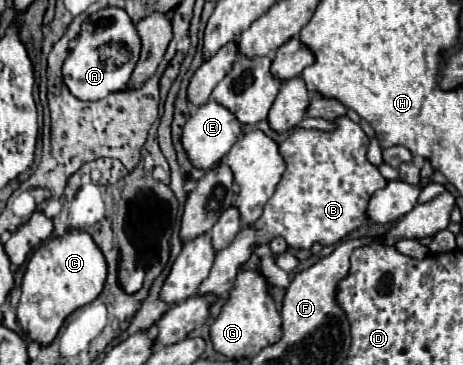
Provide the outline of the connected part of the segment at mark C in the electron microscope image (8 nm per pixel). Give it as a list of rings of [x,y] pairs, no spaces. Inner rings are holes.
[[[72,228],[64,236],[54,236],[40,244],[28,260],[16,312],[20,326],[28,332],[28,338],[40,344],[50,344],[68,314],[98,298],[106,282],[106,272],[106,258],[86,230]]]

